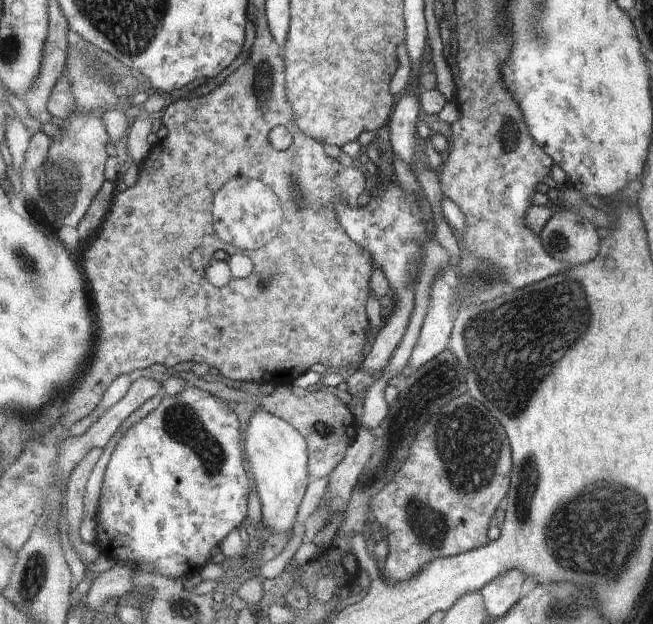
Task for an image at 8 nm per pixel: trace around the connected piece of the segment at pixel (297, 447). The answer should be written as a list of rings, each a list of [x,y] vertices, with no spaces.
[[[257,409],[250,415],[246,426],[245,448],[261,502],[262,521],[264,526],[270,526],[272,532],[277,533],[290,530],[294,524],[294,516],[310,476],[306,466],[308,452],[304,437],[294,426],[264,409]]]

